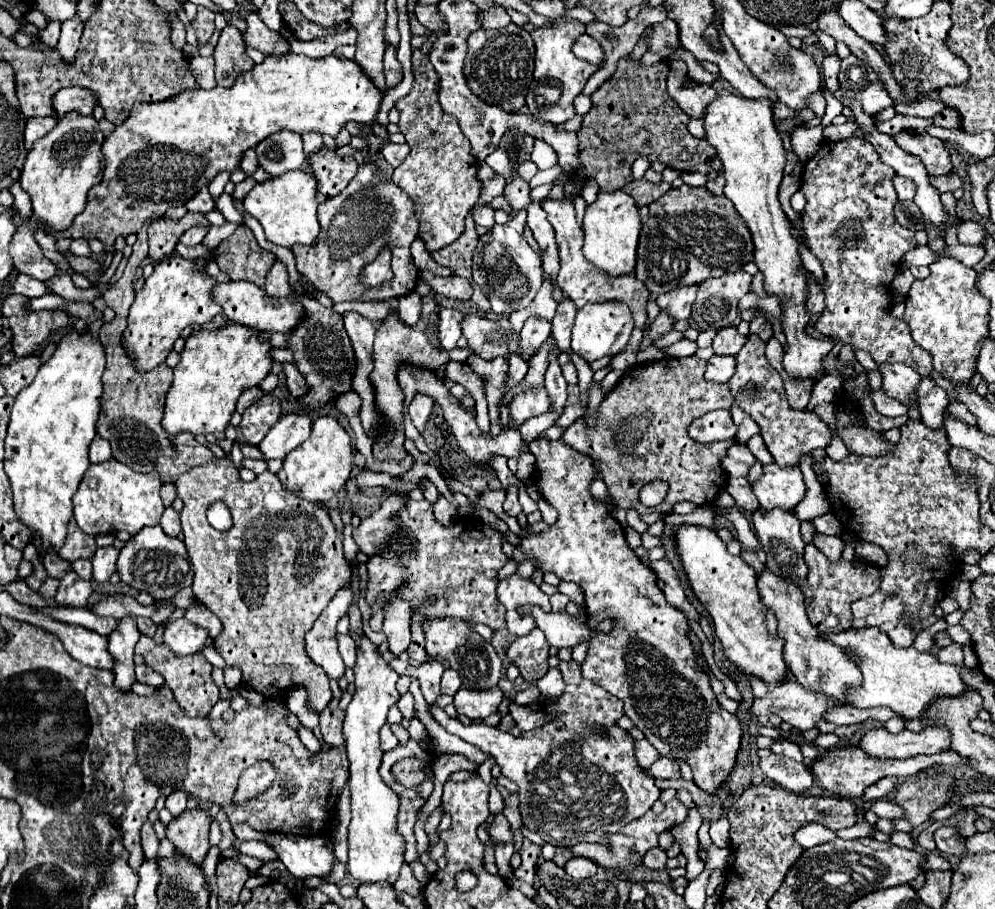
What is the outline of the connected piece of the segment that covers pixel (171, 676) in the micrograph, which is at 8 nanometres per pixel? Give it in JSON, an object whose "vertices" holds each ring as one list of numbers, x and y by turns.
{"vertices":[[141,636,141,642,135,646,135,652,145,658,147,666,151,666,155,672,159,672,165,678,165,686,173,692,173,696,175,696,177,704,181,706,181,710,185,712,185,716,205,718,209,714,209,710,215,706,215,702,219,700,219,688,211,678,213,666,201,656,201,652,197,652,195,656,177,658,177,656,173,656,173,652,169,648,165,648,165,644,155,644,153,638,149,638,149,636]]}

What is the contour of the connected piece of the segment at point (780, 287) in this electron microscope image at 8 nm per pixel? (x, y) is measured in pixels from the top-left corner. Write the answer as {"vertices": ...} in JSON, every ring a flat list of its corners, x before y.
{"vertices":[[727,88,717,92,717,98,705,108,703,114,705,140,717,150,723,162,725,174,725,196,733,202,745,224,753,234,755,264,765,276,765,290,781,298,783,306,783,330,789,342,789,350,783,356,785,370,795,378,817,378,823,374,821,358,833,348,829,340,811,338,805,334,809,312,805,310,807,300,807,276,801,272,803,264,799,258,799,244,789,232,791,224,779,204,779,184,783,180,785,150,781,136,773,124,773,102,771,100,749,100]]}

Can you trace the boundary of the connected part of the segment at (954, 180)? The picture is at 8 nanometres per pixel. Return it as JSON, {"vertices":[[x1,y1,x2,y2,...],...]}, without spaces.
{"vertices":[[951,172,947,176,939,176,939,178,931,176,931,178,933,178,933,184,937,186,939,192,955,192,957,188,963,188,963,178,955,172]]}

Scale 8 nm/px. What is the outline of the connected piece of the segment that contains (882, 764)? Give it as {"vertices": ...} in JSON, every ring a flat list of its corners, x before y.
{"vertices":[[847,746,847,748,829,750,829,754,825,758,809,764,815,780,825,790,829,790,831,794,841,796,841,798,861,798,865,788,869,788,871,784,875,784,877,780,881,780,885,776,895,776,895,778,905,780,905,778,913,778,919,772,923,772,927,768,933,768,933,766,963,768,963,766,969,766,969,762,961,760,961,756,957,756,951,748,949,748,949,752,939,752,937,756,911,756,911,758,905,758,905,760,889,760,889,758,871,758,863,750,859,750,855,746]]}

